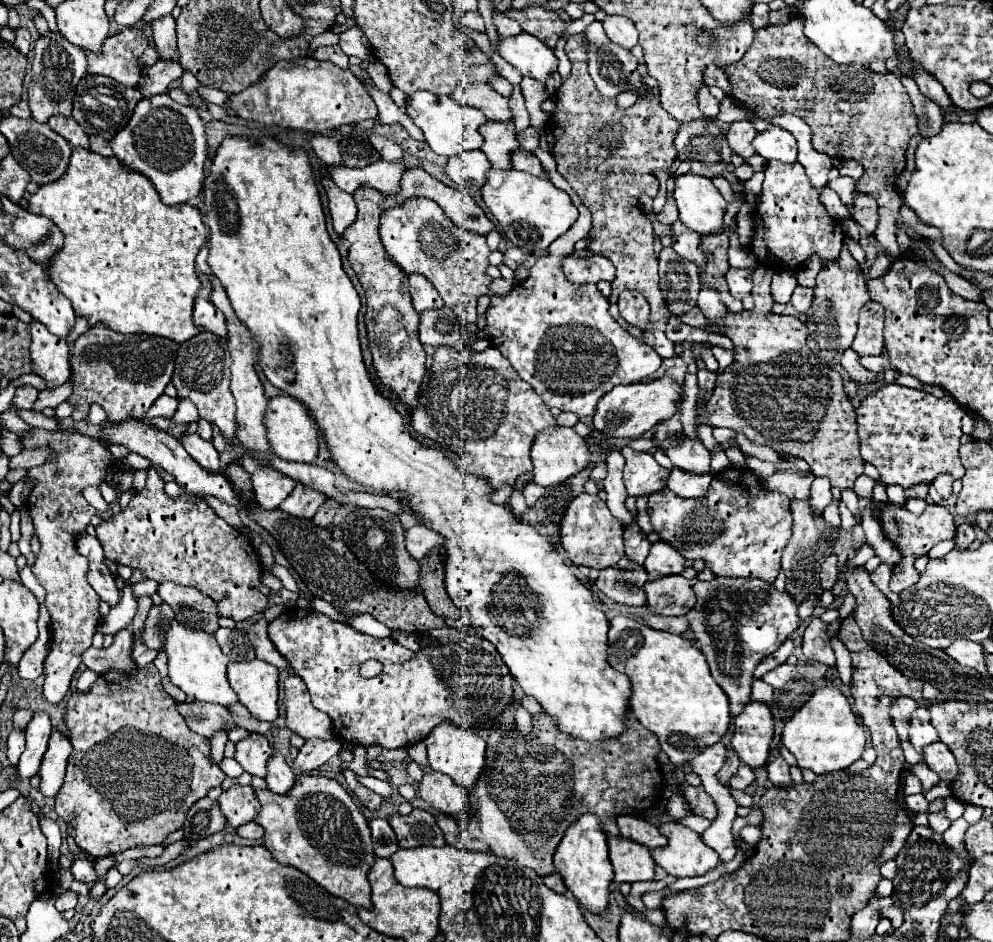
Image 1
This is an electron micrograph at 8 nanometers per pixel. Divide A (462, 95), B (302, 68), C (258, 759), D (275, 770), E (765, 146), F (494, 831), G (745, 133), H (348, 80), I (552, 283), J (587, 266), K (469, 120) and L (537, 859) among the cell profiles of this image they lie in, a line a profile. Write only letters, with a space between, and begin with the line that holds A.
A
B H
C
D
E
F L
G
I
J
K

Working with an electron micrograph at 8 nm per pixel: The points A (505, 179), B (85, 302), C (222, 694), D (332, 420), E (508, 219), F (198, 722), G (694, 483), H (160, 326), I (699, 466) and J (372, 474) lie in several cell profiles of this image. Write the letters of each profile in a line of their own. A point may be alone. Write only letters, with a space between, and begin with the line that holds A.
A E
B H
C
D J
F
G
I

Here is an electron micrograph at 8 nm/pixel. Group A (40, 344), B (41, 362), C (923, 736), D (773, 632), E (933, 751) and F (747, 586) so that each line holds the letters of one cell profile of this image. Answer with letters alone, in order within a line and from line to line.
A B
C
D F
E

